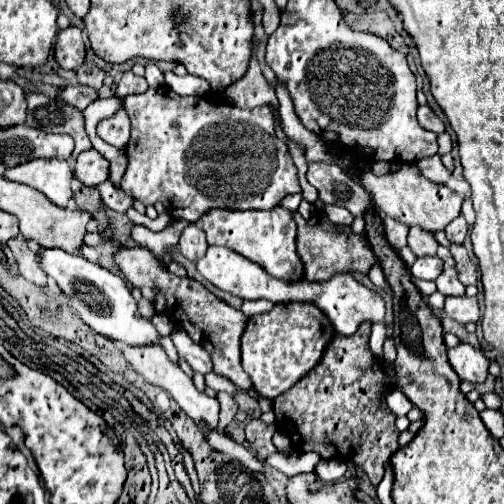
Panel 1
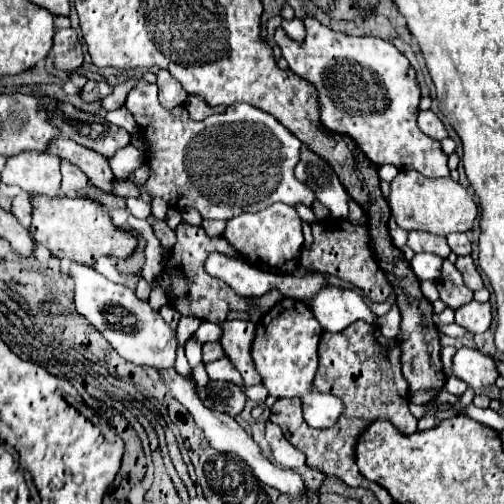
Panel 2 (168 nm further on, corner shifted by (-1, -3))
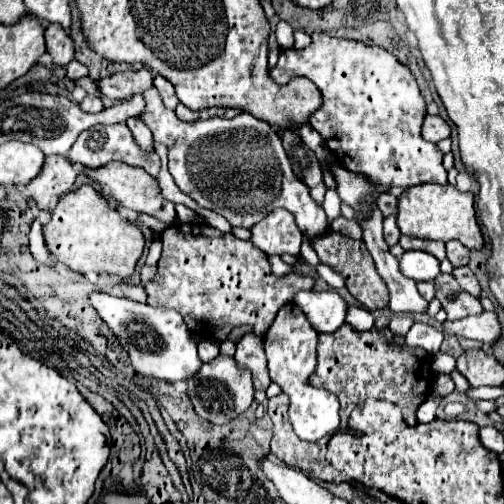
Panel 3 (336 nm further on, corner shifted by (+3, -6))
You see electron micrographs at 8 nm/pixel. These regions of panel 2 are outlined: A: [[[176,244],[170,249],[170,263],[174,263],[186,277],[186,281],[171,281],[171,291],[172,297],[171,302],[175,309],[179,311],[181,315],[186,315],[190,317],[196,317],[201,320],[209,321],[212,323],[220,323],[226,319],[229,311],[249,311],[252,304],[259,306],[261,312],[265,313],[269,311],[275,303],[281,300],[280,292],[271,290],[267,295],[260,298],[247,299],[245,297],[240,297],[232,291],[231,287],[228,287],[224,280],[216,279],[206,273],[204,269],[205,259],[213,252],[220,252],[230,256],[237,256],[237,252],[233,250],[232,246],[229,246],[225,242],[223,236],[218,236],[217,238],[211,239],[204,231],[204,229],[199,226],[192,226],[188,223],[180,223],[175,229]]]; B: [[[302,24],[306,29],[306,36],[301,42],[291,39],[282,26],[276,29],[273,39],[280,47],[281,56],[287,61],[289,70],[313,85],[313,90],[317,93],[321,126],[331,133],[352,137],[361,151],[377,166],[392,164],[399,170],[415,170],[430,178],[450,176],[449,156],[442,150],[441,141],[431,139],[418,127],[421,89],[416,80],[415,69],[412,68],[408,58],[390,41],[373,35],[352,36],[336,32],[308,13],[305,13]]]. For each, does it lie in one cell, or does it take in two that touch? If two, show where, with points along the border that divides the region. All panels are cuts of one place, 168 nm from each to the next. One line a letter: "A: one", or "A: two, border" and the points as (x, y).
A: one
B: one

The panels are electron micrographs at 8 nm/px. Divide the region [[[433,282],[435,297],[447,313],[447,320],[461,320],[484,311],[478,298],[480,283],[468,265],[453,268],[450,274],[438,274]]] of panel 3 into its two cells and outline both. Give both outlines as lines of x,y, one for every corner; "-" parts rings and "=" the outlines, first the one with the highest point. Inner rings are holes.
468,265
453,268
451,274
453,274
453,278
456,278
456,281
460,284
462,290
468,292
471,296
476,298
479,297
479,294
481,293
480,283
=
438,274
433,282
435,297
440,301
441,308
447,313
447,320
461,320
484,311
479,298
462,290
456,278
453,278
453,274

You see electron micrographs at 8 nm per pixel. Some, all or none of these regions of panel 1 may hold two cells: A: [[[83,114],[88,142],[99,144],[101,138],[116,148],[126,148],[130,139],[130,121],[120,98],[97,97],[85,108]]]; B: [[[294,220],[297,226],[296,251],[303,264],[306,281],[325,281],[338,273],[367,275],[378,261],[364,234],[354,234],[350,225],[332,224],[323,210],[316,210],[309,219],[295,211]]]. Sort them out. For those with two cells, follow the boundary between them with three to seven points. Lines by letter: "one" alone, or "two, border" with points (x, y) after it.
A: two, border (121, 106), (113, 115), (102, 119), (97, 124), (95, 133), (98, 138)
B: one

